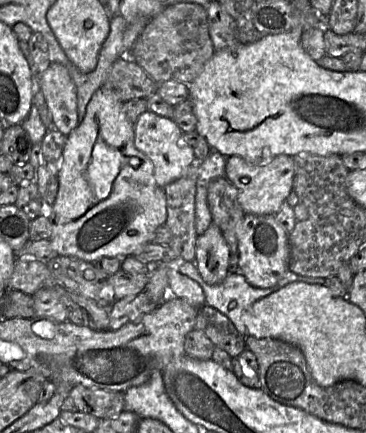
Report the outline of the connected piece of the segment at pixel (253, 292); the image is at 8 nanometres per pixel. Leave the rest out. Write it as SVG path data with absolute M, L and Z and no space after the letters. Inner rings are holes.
M181 261L178 264L178 271L181 274L186 275L199 283L199 285L202 287L205 294L205 305L211 306L217 309L218 311L220 311L221 313L223 313L224 315L226 315L243 337L250 336L250 335L247 332L247 328L242 319L242 315L244 311L249 306L251 306L254 302L272 294L273 292L279 290L285 285L293 282L304 282L308 284L325 285L324 278L305 277L305 276L297 275L289 270L285 272L284 276L279 280L279 282L274 287L270 287L270 288L253 287L246 281L245 277L242 274L237 275L237 274L231 274L231 273L230 274L228 273L227 277L220 284L217 284L217 285L207 284L201 277L194 262Z

